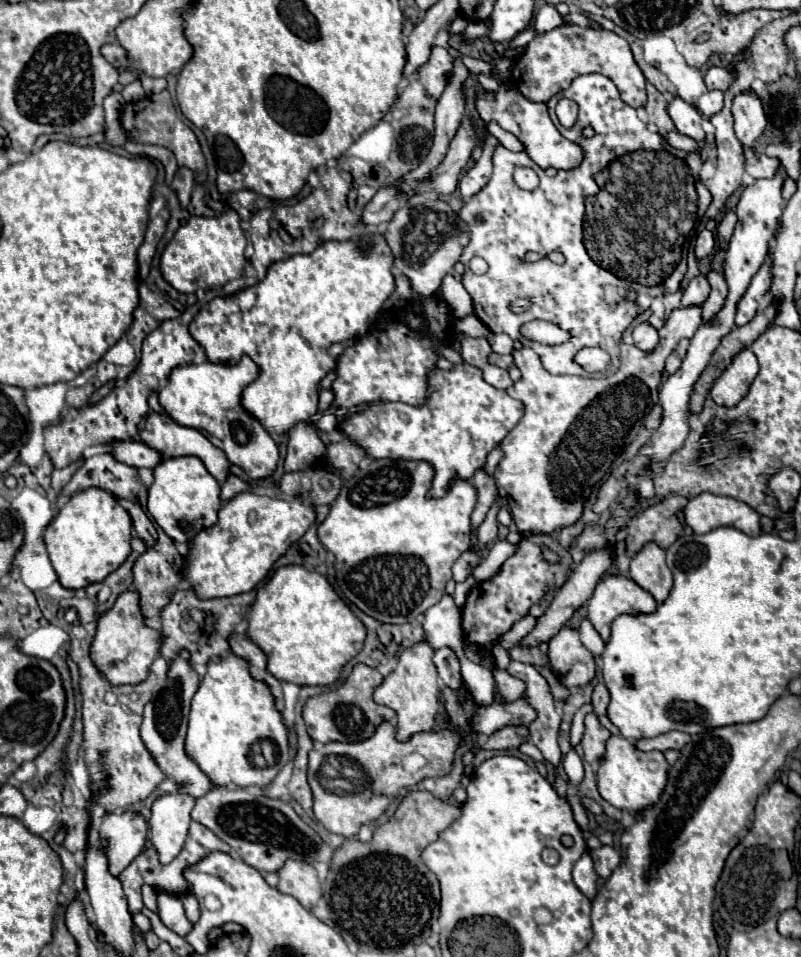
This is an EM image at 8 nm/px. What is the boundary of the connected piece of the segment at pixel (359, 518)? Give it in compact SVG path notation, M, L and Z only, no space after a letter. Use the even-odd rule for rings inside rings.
M374 460L370 462L366 468L358 470L350 480L346 480L342 484L342 490L338 494L338 498L332 502L330 512L326 516L326 520L318 526L318 538L324 544L326 550L330 550L336 556L336 584L340 588L340 592L344 594L346 600L350 600L356 608L360 608L364 614L376 618L378 622L386 622L386 624L406 624L406 622L414 622L420 614L424 614L430 606L434 606L442 594L444 594L444 586L446 582L452 578L452 566L454 562L460 558L462 552L466 552L470 548L470 514L474 510L476 504L476 490L466 482L466 480L452 480L450 484L450 492L440 498L440 500L428 500L426 492L430 490L430 482L432 482L434 470L428 462L404 462L404 460Z

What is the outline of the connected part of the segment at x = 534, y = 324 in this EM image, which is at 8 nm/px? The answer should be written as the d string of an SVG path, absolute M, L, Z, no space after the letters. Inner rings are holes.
M546 320L526 322L522 326L522 336L526 336L528 340L536 340L540 344L564 344L572 338L566 330L562 330L560 326L556 326L552 322L546 322Z

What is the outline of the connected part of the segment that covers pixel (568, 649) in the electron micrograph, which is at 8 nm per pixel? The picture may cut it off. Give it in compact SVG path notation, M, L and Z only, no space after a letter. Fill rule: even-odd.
M562 628L550 640L548 660L558 682L566 688L586 686L594 678L594 656L580 642L578 630Z

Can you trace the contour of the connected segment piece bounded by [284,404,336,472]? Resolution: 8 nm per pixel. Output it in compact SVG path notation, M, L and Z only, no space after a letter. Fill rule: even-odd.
M336 404L322 414L316 422L300 422L290 430L288 454L284 460L286 472L304 470L316 464L326 454L326 444L320 440L320 432L332 432L336 428L336 412L332 410Z

